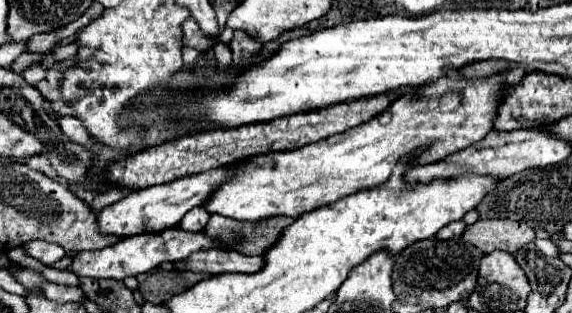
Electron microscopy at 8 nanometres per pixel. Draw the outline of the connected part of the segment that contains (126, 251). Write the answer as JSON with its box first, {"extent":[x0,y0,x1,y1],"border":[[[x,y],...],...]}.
{"extent":[69,229,223,279],"border":[[[167,229],[167,231],[159,233],[159,235],[141,233],[139,237],[121,239],[117,245],[99,249],[95,253],[77,253],[69,269],[79,277],[125,279],[125,277],[155,269],[163,261],[183,261],[191,253],[195,253],[199,249],[209,249],[209,247],[223,247],[223,245],[219,241],[215,241],[215,239],[209,239],[205,233],[189,233],[189,231],[179,231],[179,229]]]}

